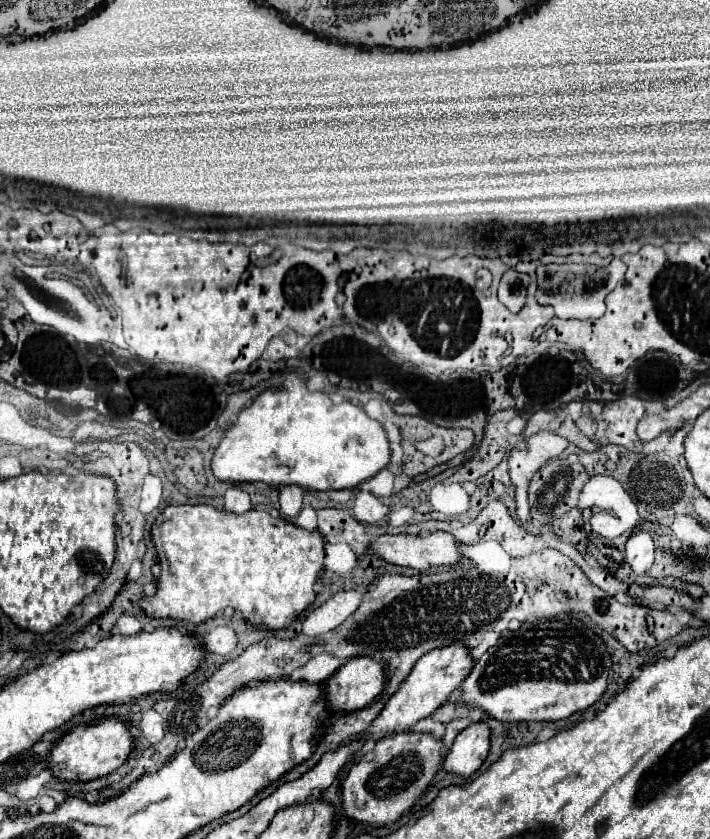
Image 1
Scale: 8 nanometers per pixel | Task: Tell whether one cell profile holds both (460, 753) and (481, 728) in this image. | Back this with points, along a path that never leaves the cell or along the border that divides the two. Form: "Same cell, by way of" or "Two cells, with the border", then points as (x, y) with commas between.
Same cell, by way of (473, 734)

